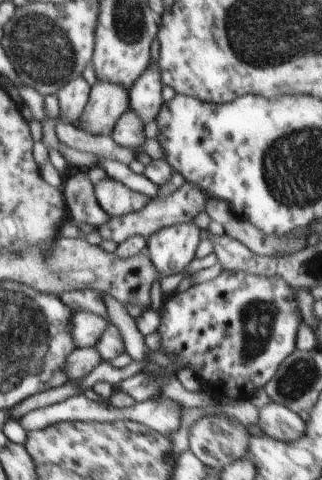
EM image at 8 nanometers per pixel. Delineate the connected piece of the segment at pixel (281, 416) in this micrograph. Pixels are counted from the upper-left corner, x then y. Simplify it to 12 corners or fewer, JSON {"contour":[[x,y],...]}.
{"contour":[[275,401],[259,409],[257,425],[268,437],[299,440],[306,422]]}

